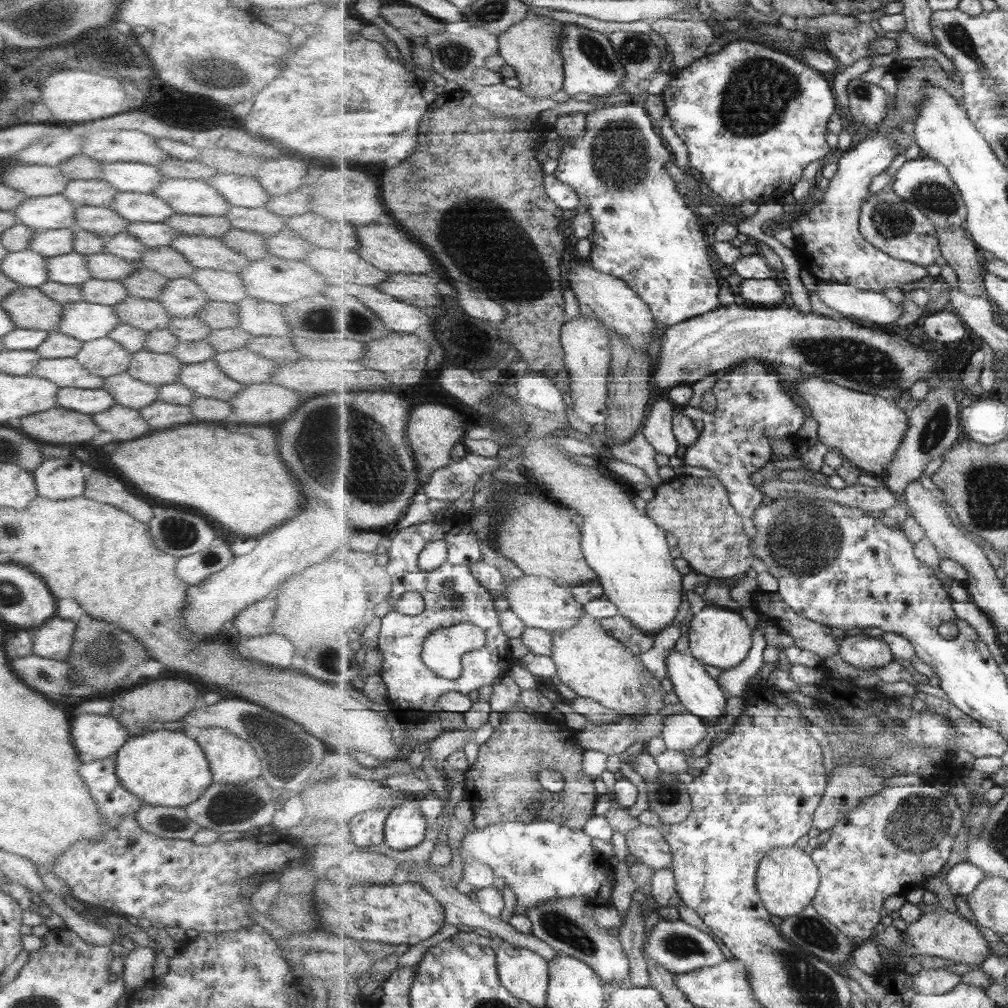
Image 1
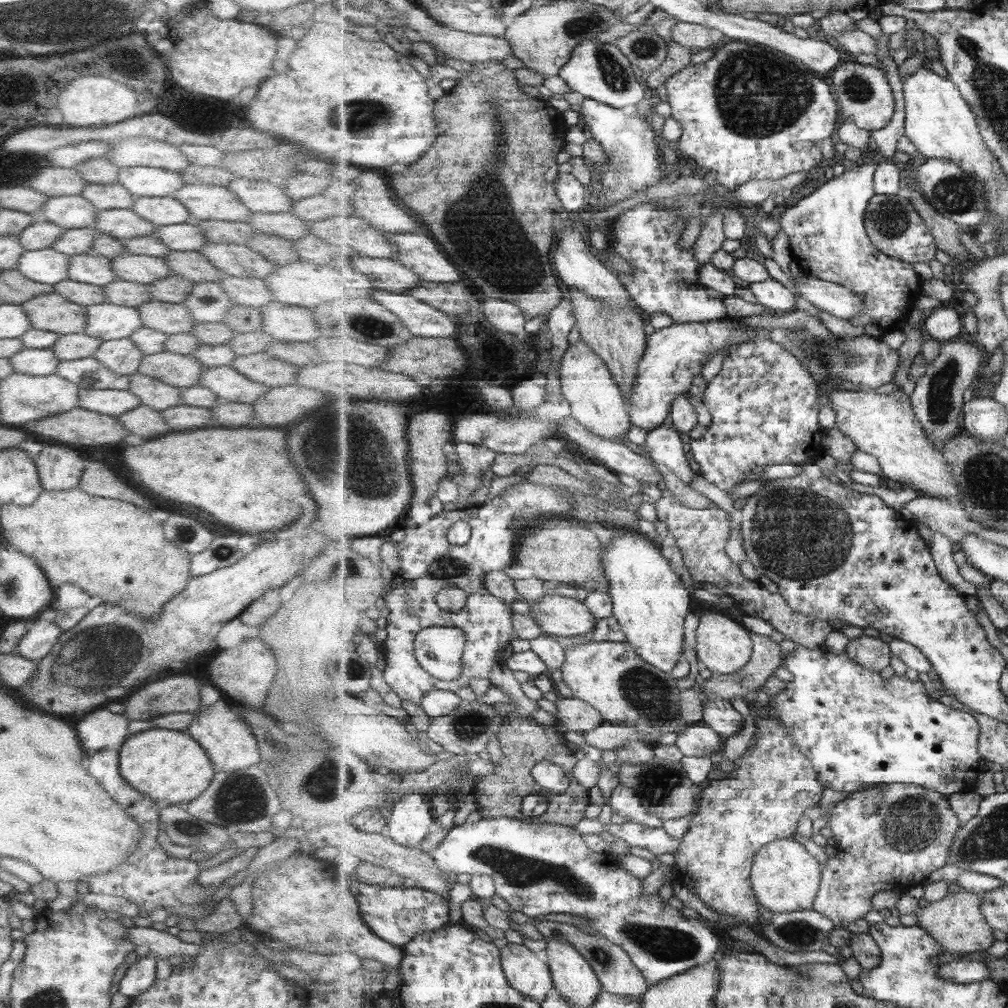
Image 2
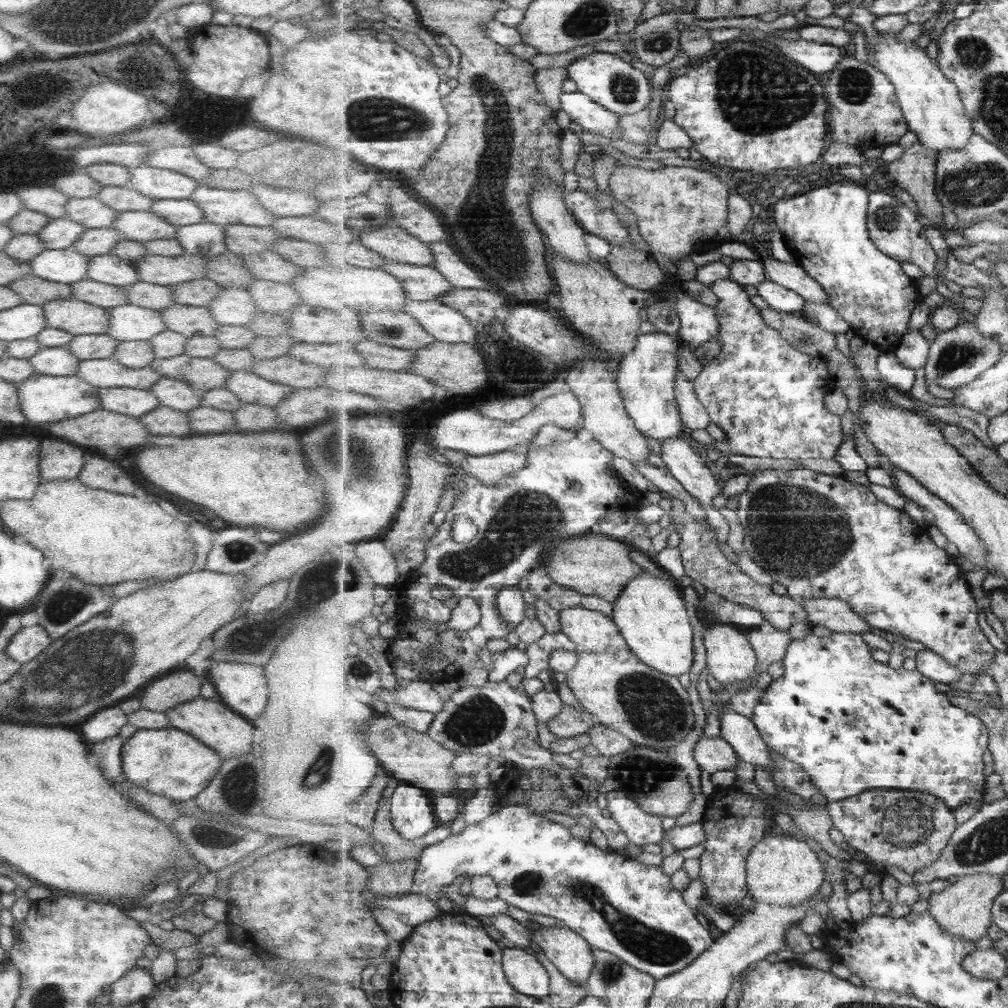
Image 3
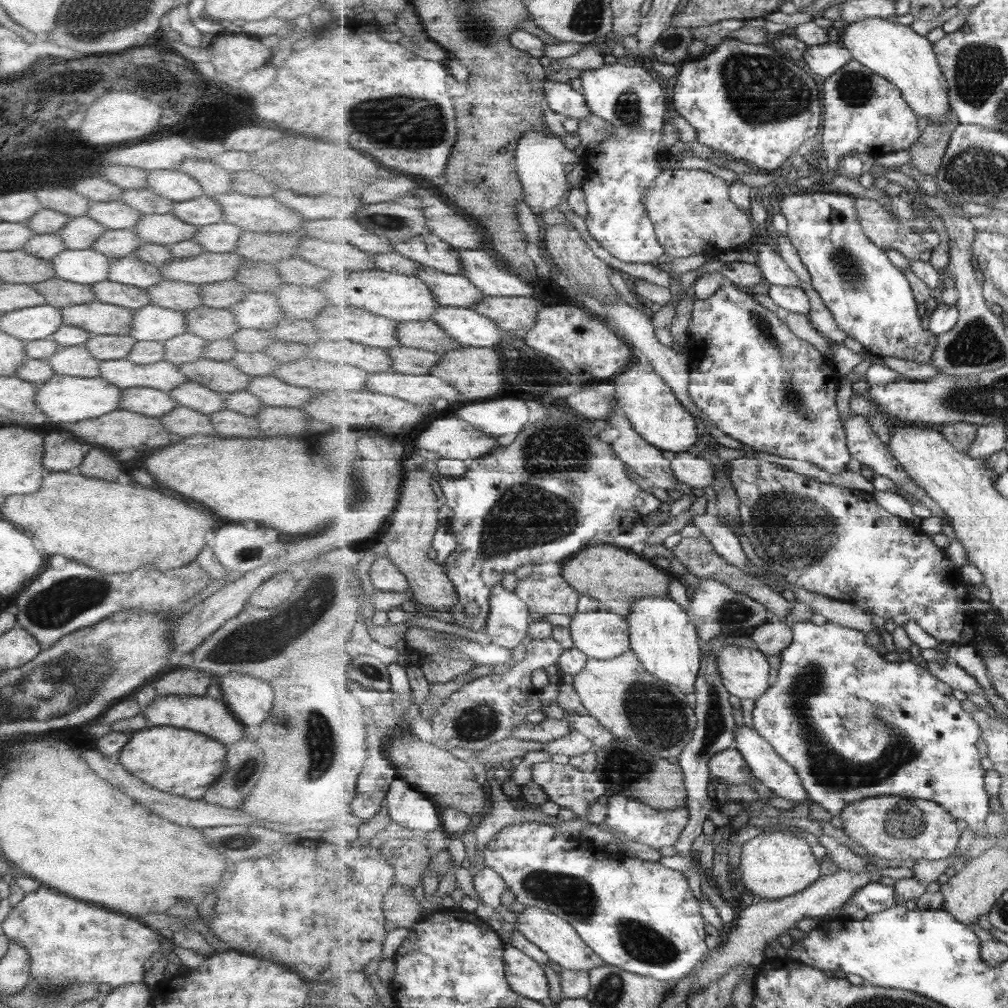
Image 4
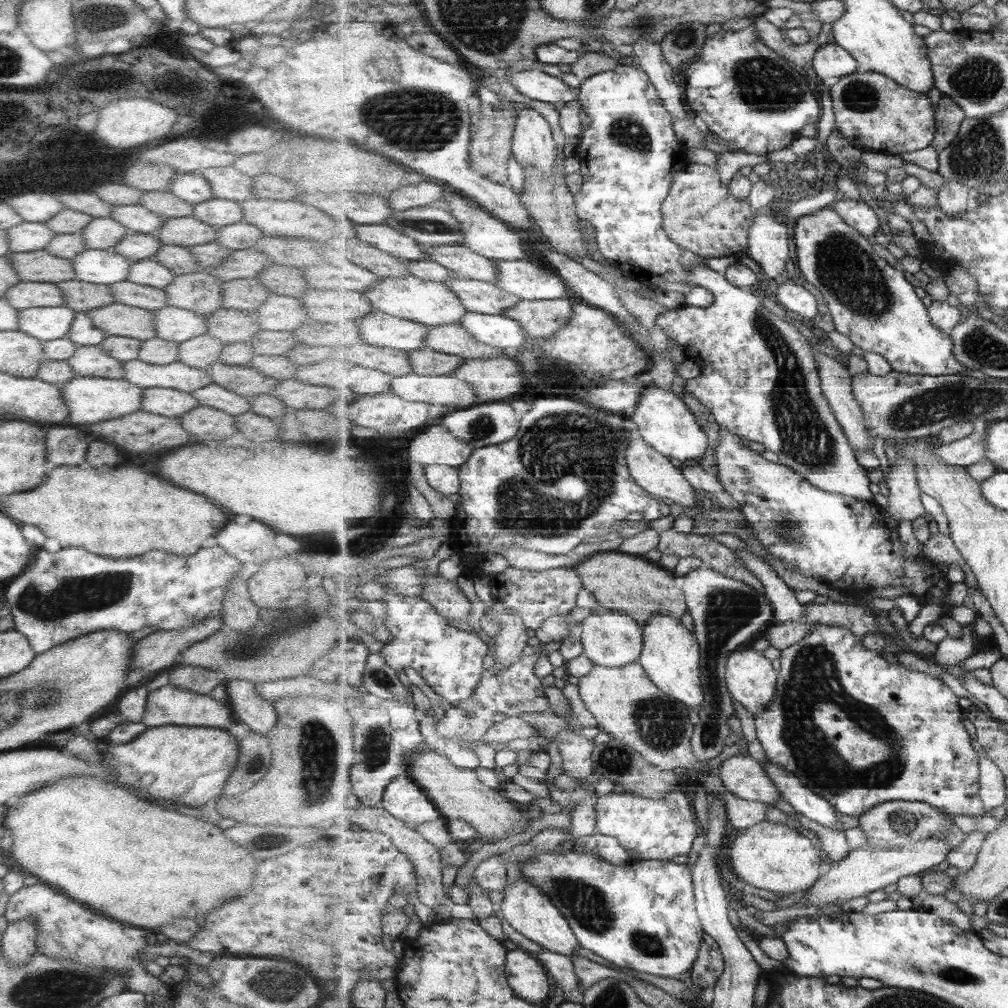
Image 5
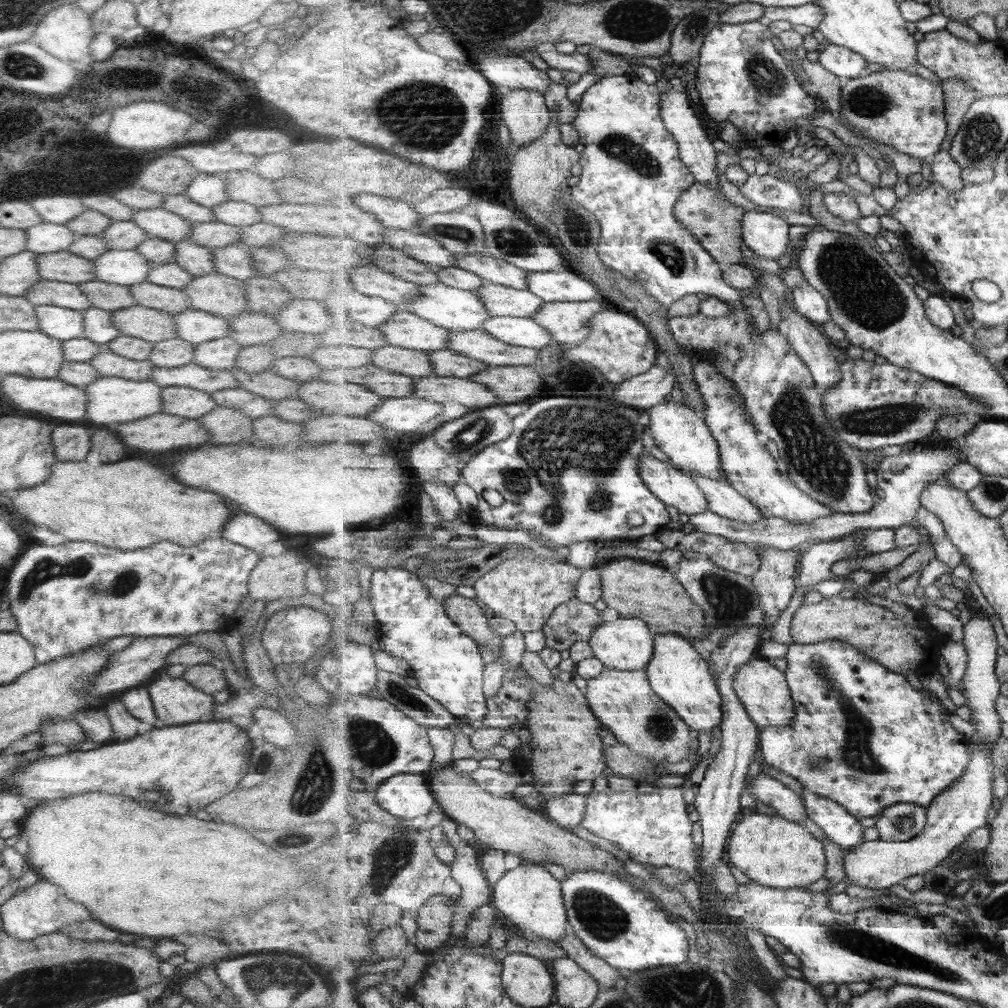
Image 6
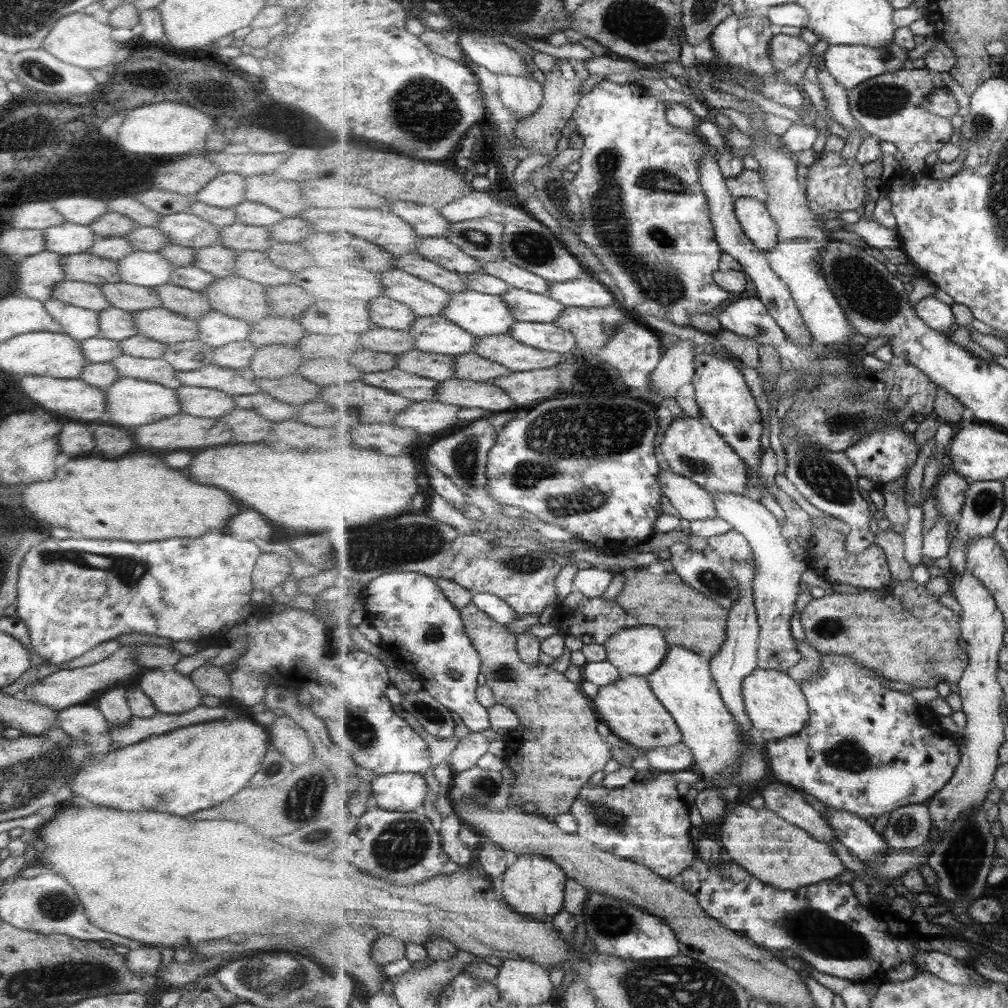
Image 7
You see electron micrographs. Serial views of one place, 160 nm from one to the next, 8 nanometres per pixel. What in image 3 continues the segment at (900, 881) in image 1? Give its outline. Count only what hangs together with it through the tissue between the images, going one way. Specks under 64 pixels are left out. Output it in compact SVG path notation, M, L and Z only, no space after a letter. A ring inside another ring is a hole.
M871 789L847 800L828 803L826 806L833 819L834 827L845 836L846 842L872 861L865 861L867 864L874 863L878 870L884 872L887 866L897 866L913 876L922 868L931 866L941 858L959 826L954 810L941 798L932 796L930 792Z

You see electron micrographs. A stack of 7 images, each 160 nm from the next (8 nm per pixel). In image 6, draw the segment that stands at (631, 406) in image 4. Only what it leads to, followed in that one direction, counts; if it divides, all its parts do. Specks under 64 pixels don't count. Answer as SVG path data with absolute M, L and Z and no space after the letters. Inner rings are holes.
M664 400L653 408L644 410L650 416L648 429L651 430L654 444L673 460L674 468L690 476L703 476L714 479L726 477L723 473L722 453L718 440L712 435L703 415L681 401Z

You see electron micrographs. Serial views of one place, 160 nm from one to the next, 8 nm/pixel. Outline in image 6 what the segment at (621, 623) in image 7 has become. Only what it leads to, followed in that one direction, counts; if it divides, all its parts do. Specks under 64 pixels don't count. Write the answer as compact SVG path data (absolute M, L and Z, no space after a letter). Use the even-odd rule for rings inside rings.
M577 597L557 607L542 628L545 646L555 650L569 650L575 642L588 641L601 623L601 611L593 604L581 602Z

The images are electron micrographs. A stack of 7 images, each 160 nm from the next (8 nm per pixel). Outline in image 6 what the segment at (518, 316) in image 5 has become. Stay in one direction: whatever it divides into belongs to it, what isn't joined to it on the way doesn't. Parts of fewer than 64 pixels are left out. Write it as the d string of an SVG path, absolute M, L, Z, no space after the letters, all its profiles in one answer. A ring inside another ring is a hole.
M598 300L587 302L546 302L532 318L551 331L553 339L565 347L576 345L591 334L591 318L595 313L616 305Z

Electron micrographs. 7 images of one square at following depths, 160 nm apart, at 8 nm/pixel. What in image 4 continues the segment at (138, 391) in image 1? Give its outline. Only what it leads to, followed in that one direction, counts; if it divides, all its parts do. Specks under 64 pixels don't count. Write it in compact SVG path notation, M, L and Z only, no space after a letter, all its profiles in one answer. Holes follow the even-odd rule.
M182 382L168 393L177 406L190 408L205 415L224 409L222 408L223 393L213 392L195 382Z

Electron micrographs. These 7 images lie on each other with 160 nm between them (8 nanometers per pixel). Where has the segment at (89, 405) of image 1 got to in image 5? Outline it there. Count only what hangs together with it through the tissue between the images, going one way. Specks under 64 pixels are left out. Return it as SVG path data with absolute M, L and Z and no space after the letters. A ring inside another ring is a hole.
M171 388L141 389L139 408L143 412L177 419L197 405L189 392L179 392Z

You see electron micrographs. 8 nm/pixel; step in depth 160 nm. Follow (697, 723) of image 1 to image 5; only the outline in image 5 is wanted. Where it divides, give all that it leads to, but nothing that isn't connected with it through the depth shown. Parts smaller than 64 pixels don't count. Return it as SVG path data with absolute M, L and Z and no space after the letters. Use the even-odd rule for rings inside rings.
M737 753L725 759L718 774L727 791L737 797L772 806L783 795L766 773L762 762L748 753Z

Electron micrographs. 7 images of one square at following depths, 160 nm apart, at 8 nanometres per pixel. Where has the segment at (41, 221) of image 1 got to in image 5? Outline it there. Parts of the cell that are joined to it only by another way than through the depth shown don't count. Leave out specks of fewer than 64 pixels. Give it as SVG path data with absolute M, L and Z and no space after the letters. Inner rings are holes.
M138 204L127 206L112 206L108 218L113 219L128 233L157 235L159 228L163 226L163 218L143 208Z

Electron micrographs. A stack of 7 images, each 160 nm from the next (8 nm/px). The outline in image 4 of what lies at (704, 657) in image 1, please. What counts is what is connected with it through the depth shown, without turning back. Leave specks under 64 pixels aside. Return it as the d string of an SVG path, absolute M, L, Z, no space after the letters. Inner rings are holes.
M725 645L718 652L719 669L727 691L739 699L757 699L771 688L771 666L759 649Z

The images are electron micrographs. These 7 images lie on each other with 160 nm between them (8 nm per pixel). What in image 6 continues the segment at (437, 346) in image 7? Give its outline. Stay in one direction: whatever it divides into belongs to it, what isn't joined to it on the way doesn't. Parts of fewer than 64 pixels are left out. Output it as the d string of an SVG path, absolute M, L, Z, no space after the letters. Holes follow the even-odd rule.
M408 310L397 311L385 326L380 326L387 345L416 351L450 348L451 332Z

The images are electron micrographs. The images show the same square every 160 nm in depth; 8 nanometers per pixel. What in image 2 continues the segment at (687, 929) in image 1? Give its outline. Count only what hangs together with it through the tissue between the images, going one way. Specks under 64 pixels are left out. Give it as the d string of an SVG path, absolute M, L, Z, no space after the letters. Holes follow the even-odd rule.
M501 817L480 821L479 823L465 822L462 825L453 826L445 839L435 849L430 852L431 856L436 860L438 867L447 874L454 872L455 874L469 874L471 877L475 875L489 875L496 882L497 895L502 897L514 910L519 910L527 916L540 918L545 914L553 914L553 912L567 912L586 918L590 922L590 926L601 933L603 938L612 940L615 944L619 944L623 950L629 953L629 956L639 967L639 970L646 976L647 982L652 987L662 980L670 979L673 976L685 974L693 968L697 968L702 964L709 964L712 960L718 958L721 950L721 938L719 933L713 932L709 928L709 924L701 923L698 919L684 916L679 910L669 907L665 904L665 900L659 898L657 894L648 894L642 892L642 880L633 876L617 859L617 855L611 852L597 853L589 849L583 840L583 834L577 828L567 825L551 824L550 821L525 821L515 817Z

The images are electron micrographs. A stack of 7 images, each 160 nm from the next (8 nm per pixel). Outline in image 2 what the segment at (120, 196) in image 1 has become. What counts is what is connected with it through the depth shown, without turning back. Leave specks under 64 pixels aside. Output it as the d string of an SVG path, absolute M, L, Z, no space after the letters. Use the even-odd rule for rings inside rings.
M167 196L135 198L128 210L135 213L141 220L149 222L153 227L183 224L190 219L187 209L179 201Z

